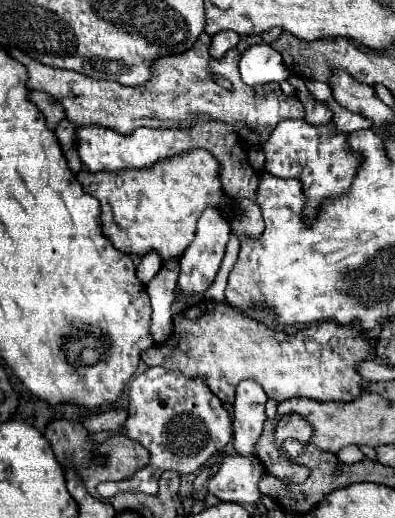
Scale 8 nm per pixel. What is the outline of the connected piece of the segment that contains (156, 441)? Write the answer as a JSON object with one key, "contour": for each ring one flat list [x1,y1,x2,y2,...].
{"contour":[[150,367,130,383,128,421,124,425,124,435,150,451,150,463,124,481,100,483,96,491,102,497,112,497,122,491,156,493,160,473,194,473,202,469,214,453,228,445,232,433,230,415,222,407,222,401,208,389,204,377,184,377,180,371]]}

